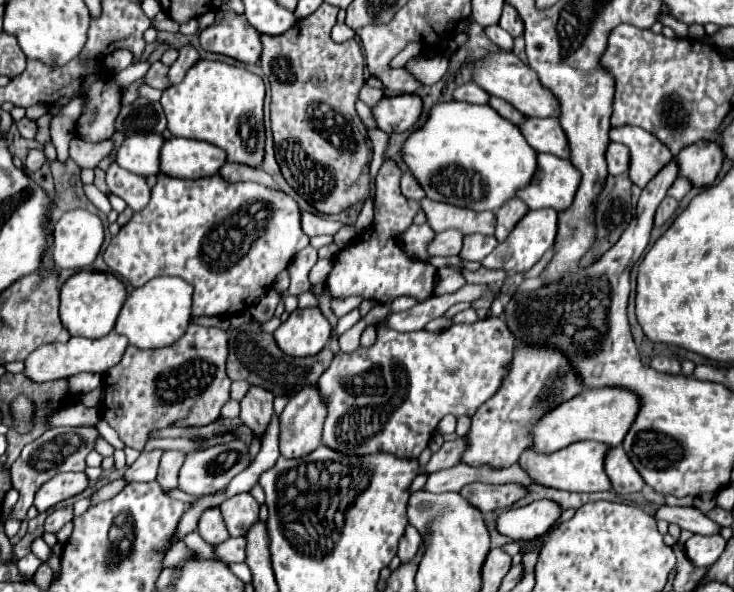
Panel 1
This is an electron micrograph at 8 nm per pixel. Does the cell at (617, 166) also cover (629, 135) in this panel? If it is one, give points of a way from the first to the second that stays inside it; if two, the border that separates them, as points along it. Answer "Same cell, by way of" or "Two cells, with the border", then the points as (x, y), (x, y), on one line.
Two cells, with the border (612, 141), (614, 143), (625, 144), (625, 146), (629, 147), (630, 164), (628, 173)

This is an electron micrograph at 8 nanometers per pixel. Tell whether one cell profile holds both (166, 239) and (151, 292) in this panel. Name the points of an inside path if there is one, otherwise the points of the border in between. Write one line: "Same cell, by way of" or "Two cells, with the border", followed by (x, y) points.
Two cells, with the border (134, 288), (144, 286), (147, 282), (153, 281), (153, 278), (178, 276), (186, 280), (194, 288), (194, 315)

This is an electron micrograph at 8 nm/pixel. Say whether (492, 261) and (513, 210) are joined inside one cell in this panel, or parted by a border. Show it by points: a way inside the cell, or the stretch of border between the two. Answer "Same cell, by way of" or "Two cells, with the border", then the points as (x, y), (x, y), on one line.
Two cells, with the border (498, 243), (504, 242), (509, 237), (509, 234), (511, 234), (511, 232), (515, 229), (515, 226), (517, 226), (517, 224), (530, 212), (530, 210)

